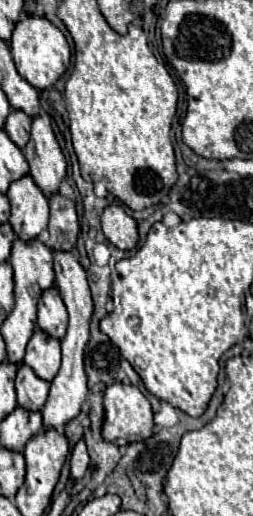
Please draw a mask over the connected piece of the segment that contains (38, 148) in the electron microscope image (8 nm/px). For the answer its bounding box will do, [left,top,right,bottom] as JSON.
[25,113,65,195]

